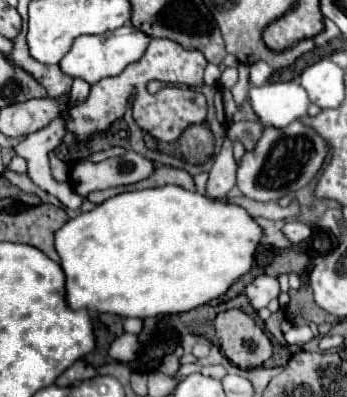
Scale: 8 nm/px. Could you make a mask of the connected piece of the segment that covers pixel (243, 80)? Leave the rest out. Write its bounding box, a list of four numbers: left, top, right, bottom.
[231,63,249,105]

